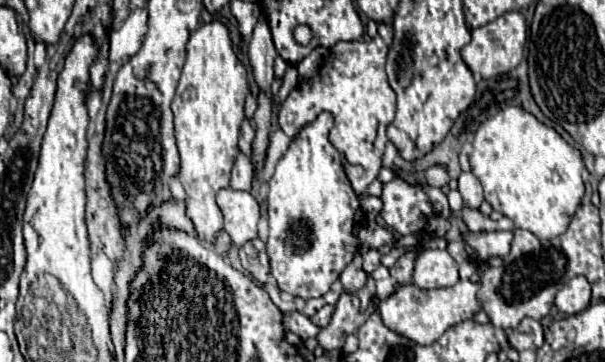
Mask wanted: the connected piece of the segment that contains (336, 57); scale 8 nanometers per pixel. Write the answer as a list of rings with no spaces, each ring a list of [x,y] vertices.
[[[380,24],[380,32],[370,42],[338,42],[330,48],[318,74],[304,80],[300,88],[292,90],[278,112],[278,124],[288,138],[296,138],[300,130],[316,120],[320,112],[334,116],[329,140],[342,156],[342,166],[358,198],[366,196],[368,186],[377,179],[382,168],[382,150],[378,154],[378,130],[386,134],[388,124],[394,120],[396,94],[388,86],[384,62],[392,42],[392,28]]]

